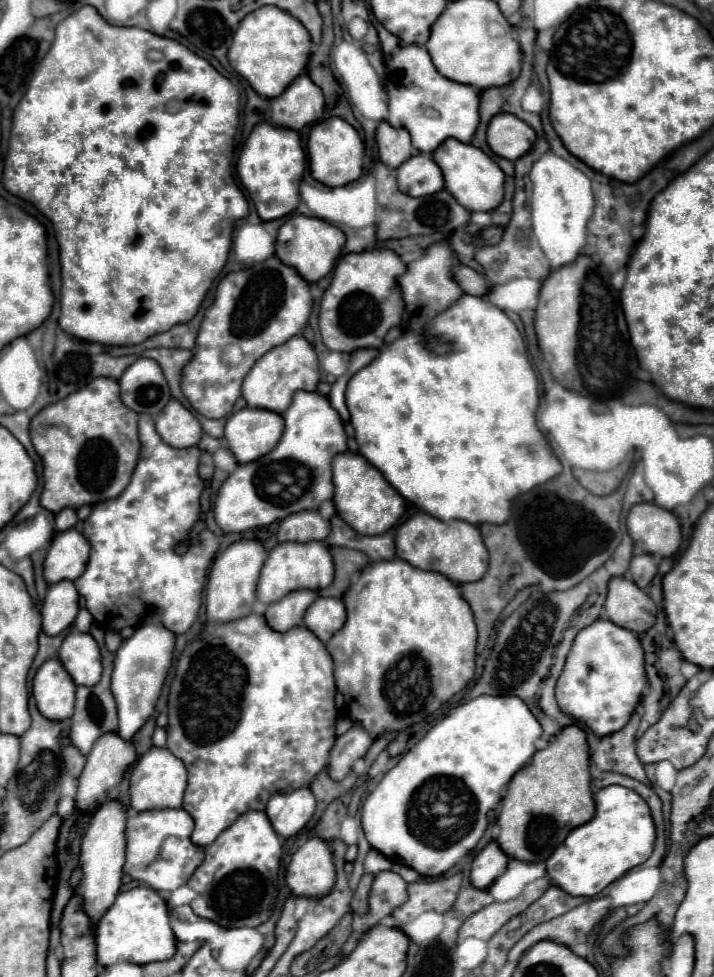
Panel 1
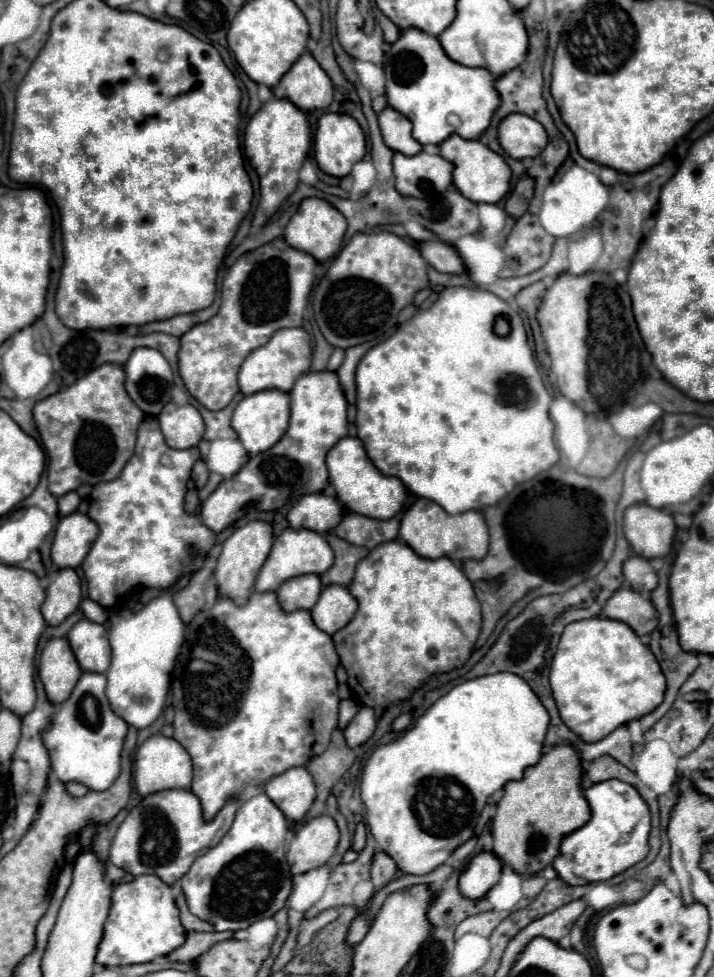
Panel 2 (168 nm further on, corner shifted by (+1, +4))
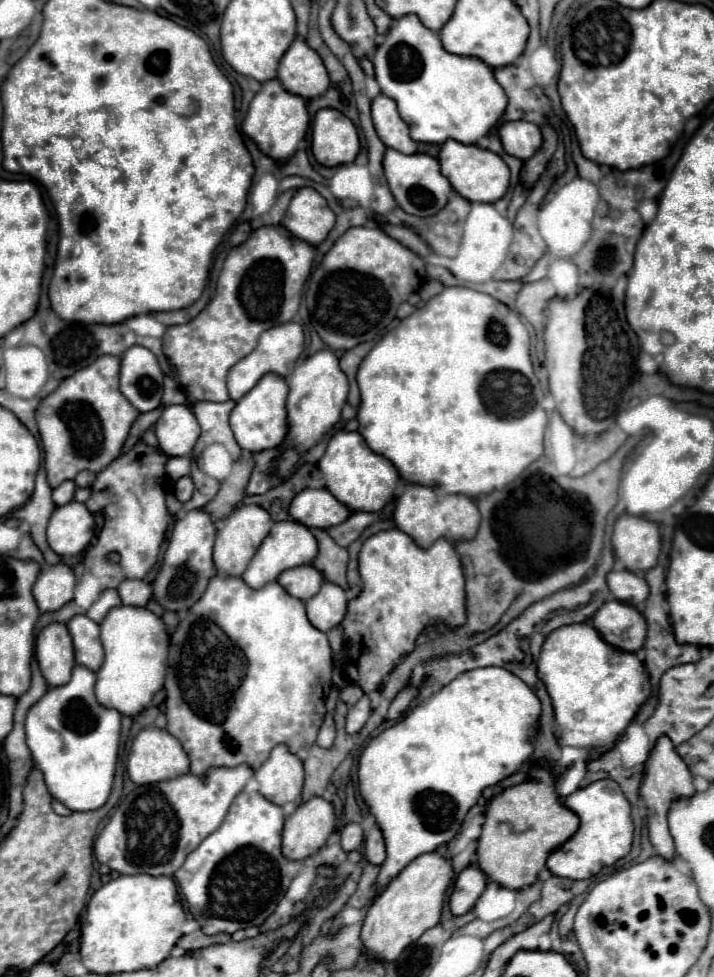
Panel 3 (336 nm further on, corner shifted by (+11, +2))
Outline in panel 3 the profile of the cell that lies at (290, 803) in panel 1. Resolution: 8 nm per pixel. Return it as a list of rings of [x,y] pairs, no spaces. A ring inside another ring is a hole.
[[[278,744],[270,758],[256,770],[258,792],[270,802],[282,806],[286,802],[298,802],[304,784],[302,760],[288,750],[288,746]]]

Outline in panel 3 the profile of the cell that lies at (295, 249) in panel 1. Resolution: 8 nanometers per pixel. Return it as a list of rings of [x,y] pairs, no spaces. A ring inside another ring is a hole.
[[[300,188],[282,220],[296,238],[318,246],[334,226],[334,212],[330,210],[328,202],[314,190],[314,188]]]

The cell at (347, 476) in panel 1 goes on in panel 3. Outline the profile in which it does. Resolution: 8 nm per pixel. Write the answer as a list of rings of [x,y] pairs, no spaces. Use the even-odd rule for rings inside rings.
[[[336,432],[326,446],[324,456],[320,458],[318,468],[326,480],[326,488],[350,510],[378,512],[394,498],[398,470],[388,458],[372,452],[360,432]]]

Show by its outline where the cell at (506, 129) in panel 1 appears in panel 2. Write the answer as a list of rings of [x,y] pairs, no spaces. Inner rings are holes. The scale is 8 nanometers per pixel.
[[[512,114],[498,124],[498,142],[508,156],[516,160],[526,160],[538,156],[544,150],[548,136],[542,124],[534,118]]]

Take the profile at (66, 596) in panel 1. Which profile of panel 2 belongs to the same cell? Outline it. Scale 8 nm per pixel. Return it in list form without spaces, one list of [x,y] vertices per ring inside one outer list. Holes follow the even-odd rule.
[[[72,568],[56,572],[50,586],[46,588],[46,600],[42,604],[42,616],[48,626],[62,624],[70,614],[76,612],[82,598],[80,578]]]

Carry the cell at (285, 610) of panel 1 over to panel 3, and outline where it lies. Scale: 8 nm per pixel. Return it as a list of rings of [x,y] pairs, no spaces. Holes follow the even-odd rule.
[[[306,564],[306,566],[298,566],[294,570],[284,570],[280,574],[278,582],[284,586],[284,590],[290,596],[300,598],[300,600],[308,600],[320,590],[324,578],[322,578],[320,570],[312,568],[312,564]]]

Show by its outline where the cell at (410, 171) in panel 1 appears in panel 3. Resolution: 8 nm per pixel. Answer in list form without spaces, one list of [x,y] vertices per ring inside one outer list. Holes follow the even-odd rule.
[[[388,148],[384,154],[384,176],[388,180],[390,192],[396,198],[396,202],[400,204],[400,208],[412,216],[420,216],[420,218],[428,218],[434,216],[442,210],[442,206],[446,206],[448,202],[448,194],[452,192],[452,186],[448,182],[448,178],[442,176],[440,172],[440,162],[428,154],[402,154],[398,150]]]

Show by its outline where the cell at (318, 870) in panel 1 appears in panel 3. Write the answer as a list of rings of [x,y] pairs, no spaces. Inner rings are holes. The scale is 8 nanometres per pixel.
[[[314,796],[302,802],[284,824],[282,852],[290,860],[304,860],[314,856],[328,840],[336,826],[332,802]]]

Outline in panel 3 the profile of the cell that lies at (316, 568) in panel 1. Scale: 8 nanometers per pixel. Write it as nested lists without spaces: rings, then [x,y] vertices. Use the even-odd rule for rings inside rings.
[[[282,520],[282,522],[274,522],[270,534],[264,538],[264,542],[260,544],[260,548],[256,550],[254,558],[250,560],[246,572],[242,574],[242,580],[250,586],[250,588],[262,588],[268,582],[274,582],[278,578],[278,574],[282,574],[288,568],[294,566],[302,566],[302,564],[312,564],[314,558],[318,554],[318,546],[316,546],[316,538],[314,534],[294,522],[294,520]]]

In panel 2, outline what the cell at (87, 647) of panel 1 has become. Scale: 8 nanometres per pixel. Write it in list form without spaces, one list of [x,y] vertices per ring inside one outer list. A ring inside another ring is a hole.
[[[82,618],[68,632],[68,642],[84,672],[104,674],[108,670],[110,644],[104,626]]]

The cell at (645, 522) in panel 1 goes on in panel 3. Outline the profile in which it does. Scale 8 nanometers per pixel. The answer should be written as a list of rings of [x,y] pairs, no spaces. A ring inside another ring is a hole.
[[[622,514],[612,532],[614,556],[630,572],[646,572],[656,566],[660,554],[660,530],[642,516]]]

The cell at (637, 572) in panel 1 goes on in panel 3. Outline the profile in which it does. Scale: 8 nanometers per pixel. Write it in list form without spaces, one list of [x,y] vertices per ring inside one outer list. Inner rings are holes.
[[[612,570],[606,576],[608,588],[616,600],[626,602],[630,606],[638,606],[648,598],[648,584],[642,576],[630,570]]]

